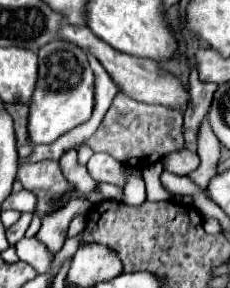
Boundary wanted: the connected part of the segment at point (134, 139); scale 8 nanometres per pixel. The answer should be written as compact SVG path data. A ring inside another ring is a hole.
M117 93L109 111L105 113L99 129L91 135L87 145L93 151L111 155L117 161L141 161L141 167L157 163L169 151L183 149L183 115L181 111L167 109L163 105L147 105L129 99L123 93Z

